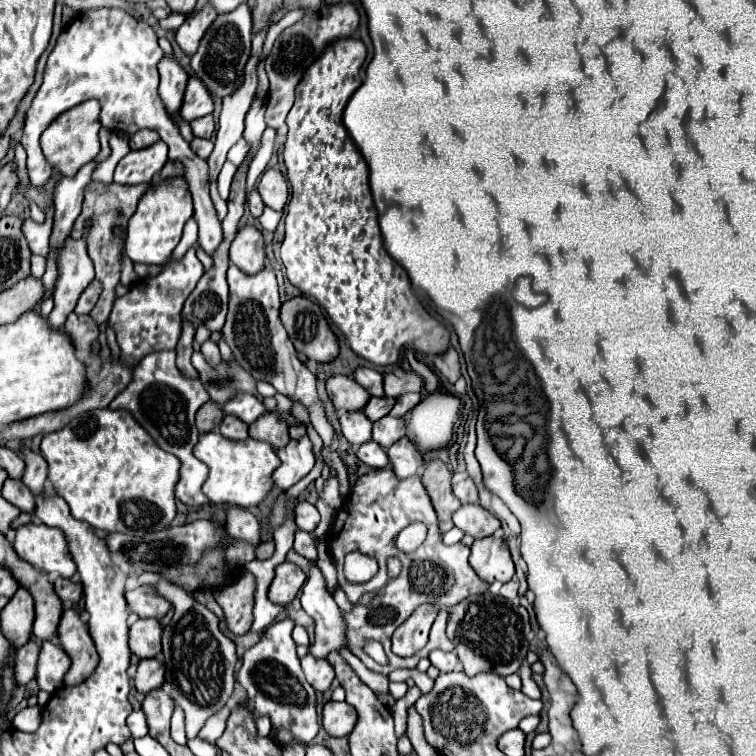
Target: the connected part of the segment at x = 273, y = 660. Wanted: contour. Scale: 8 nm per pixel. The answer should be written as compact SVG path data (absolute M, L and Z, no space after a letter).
M284 619L270 625L264 631L262 639L244 653L236 681L246 689L248 699L252 701L252 707L258 713L258 717L270 717L274 729L286 729L296 739L310 743L320 729L316 713L316 691L310 683L306 683L306 677L300 669L292 629L292 619Z

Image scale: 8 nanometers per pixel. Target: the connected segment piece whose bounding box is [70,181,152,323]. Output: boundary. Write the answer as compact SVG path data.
M90 181L88 187L86 187L86 197L84 197L84 203L82 203L82 213L78 215L76 223L74 223L74 229L72 229L72 239L80 239L82 237L82 227L84 227L84 221L86 219L92 219L92 227L90 227L90 233L88 233L88 255L90 259L94 261L94 269L96 269L96 279L102 283L102 293L100 293L100 299L96 303L96 307L90 311L90 317L96 321L96 323L106 323L110 311L112 311L112 305L114 305L114 287L120 283L120 257L122 257L122 239L114 235L114 227L116 225L122 225L126 227L128 225L128 219L134 215L136 211L136 205L140 201L140 197L146 193L146 189L150 187L152 183L144 183L144 185L104 185L104 183L98 183L98 181Z

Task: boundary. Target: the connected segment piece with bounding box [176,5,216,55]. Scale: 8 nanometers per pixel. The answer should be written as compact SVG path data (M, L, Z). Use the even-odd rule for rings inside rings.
M206 5L200 13L188 17L184 25L176 31L176 43L186 55L194 55L198 51L198 45L214 19L216 19L216 11L212 11L212 5Z

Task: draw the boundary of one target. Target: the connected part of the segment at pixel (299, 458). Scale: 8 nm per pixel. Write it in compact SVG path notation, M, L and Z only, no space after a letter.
M308 435L296 439L296 441L292 439L288 445L278 449L276 453L278 453L282 465L274 471L272 479L274 479L274 485L284 491L290 485L298 483L302 477L306 477L310 473L310 469L314 467L312 441L308 439Z

